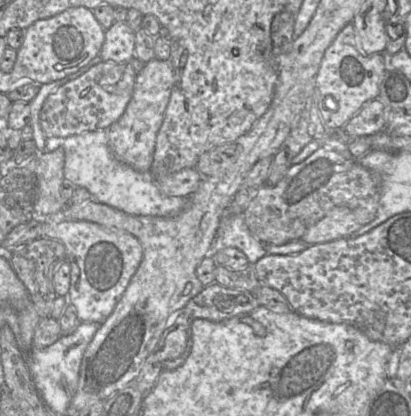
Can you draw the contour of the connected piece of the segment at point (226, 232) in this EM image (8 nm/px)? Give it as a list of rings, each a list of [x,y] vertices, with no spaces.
[[[229,211],[220,220],[209,256],[214,257],[226,248],[235,248],[242,251],[251,266],[254,266],[258,260],[268,254],[265,245],[249,231],[244,214],[233,214]]]

